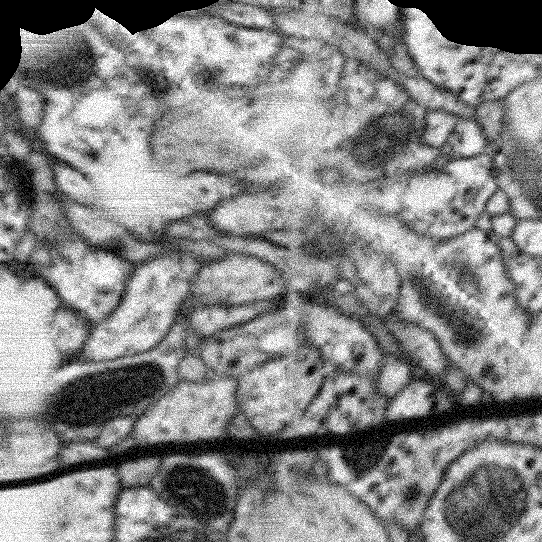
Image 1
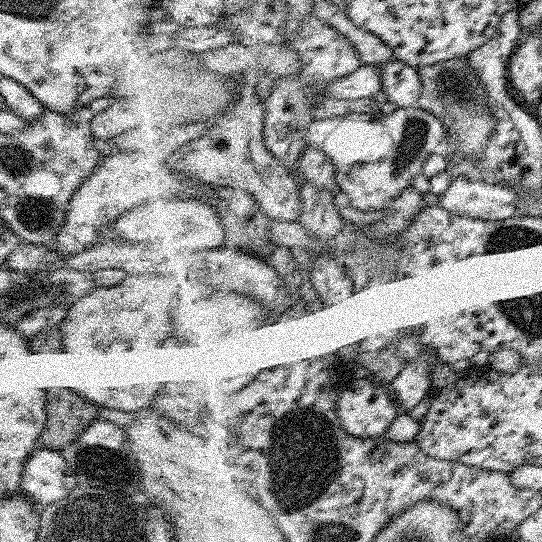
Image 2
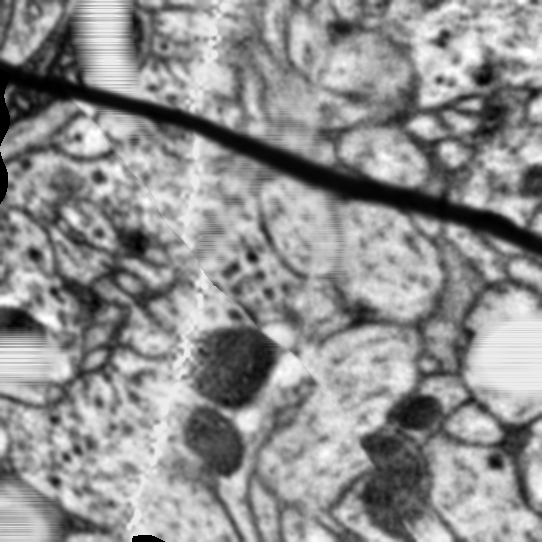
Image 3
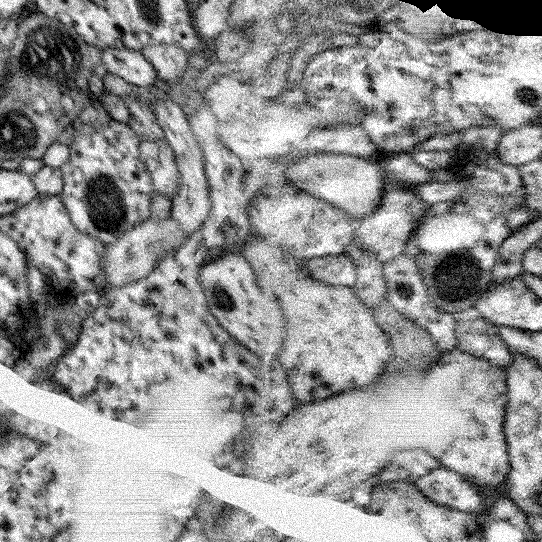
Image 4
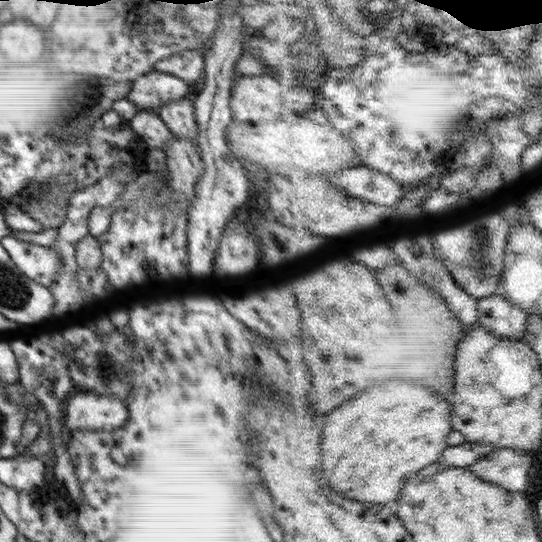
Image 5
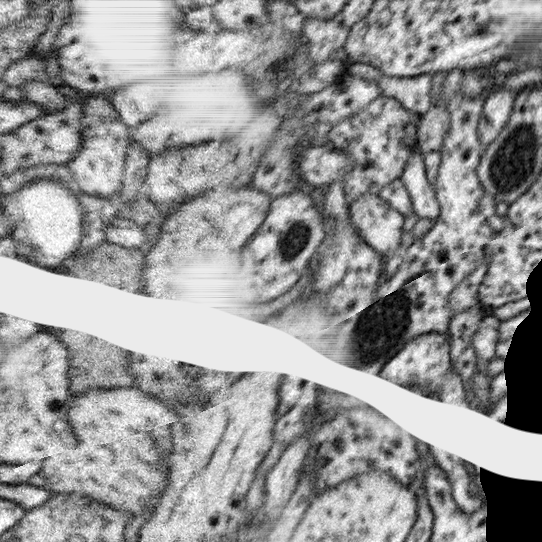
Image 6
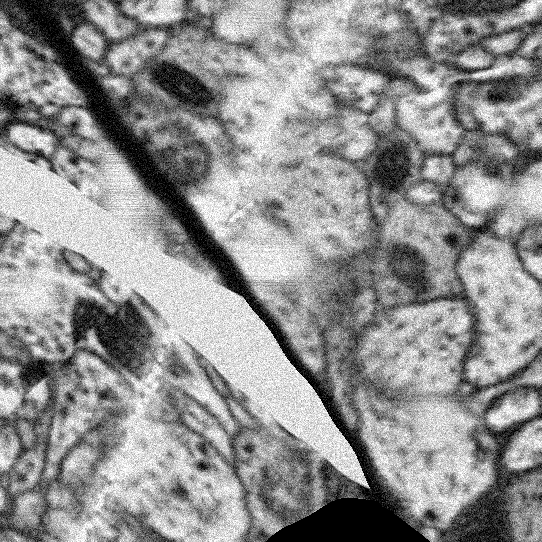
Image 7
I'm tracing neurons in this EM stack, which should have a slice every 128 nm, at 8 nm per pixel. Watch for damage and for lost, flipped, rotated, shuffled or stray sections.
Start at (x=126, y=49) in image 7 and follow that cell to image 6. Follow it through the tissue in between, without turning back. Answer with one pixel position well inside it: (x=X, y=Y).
(x=324, y=37)

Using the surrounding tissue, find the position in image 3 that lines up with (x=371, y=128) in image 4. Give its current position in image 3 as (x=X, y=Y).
(x=409, y=86)

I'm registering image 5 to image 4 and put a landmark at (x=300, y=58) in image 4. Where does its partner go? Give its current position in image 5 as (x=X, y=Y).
(x=323, y=74)

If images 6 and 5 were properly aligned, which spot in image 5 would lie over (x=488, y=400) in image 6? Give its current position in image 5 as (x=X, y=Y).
(x=28, y=483)

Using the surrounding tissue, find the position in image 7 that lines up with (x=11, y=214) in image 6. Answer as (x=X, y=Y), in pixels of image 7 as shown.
(x=520, y=177)

